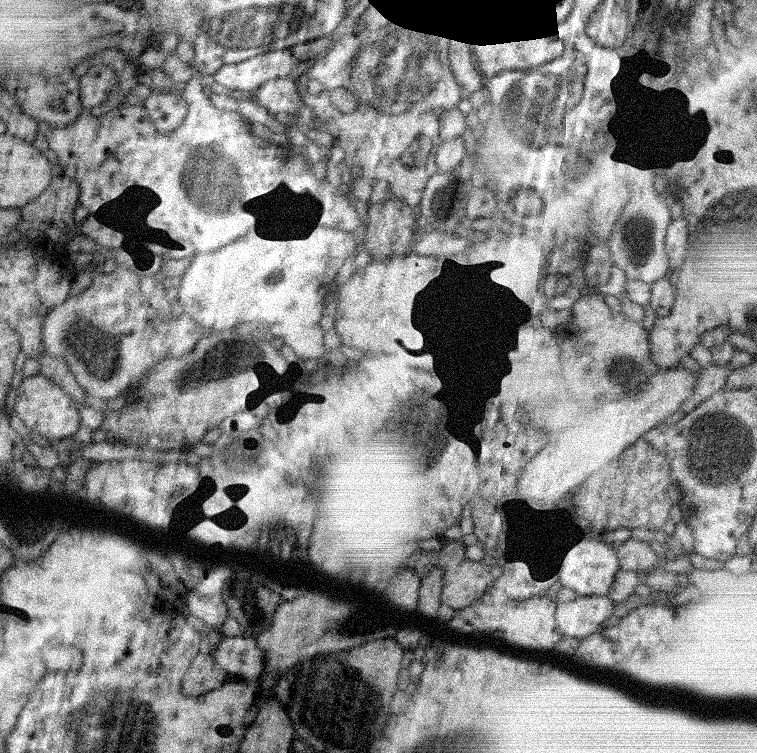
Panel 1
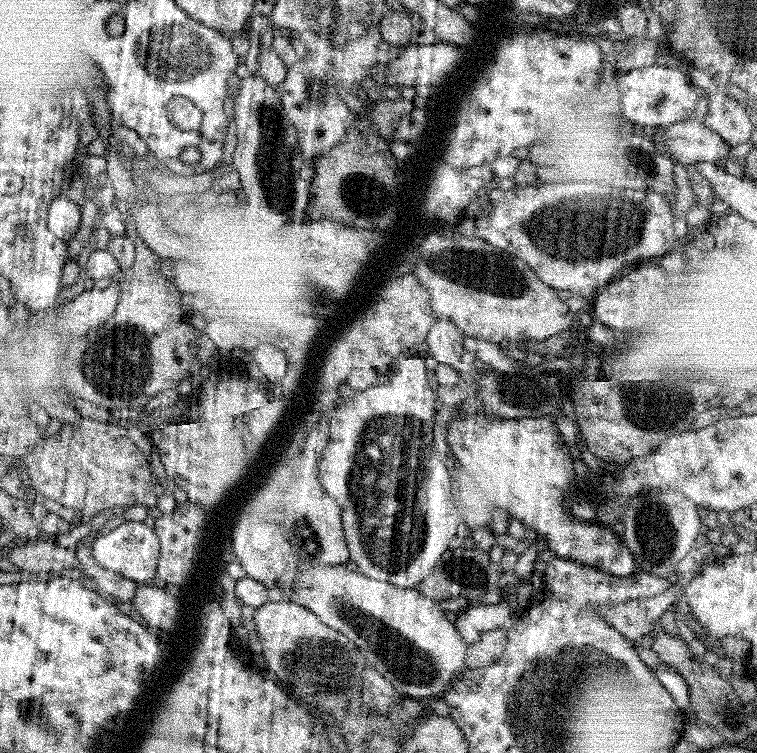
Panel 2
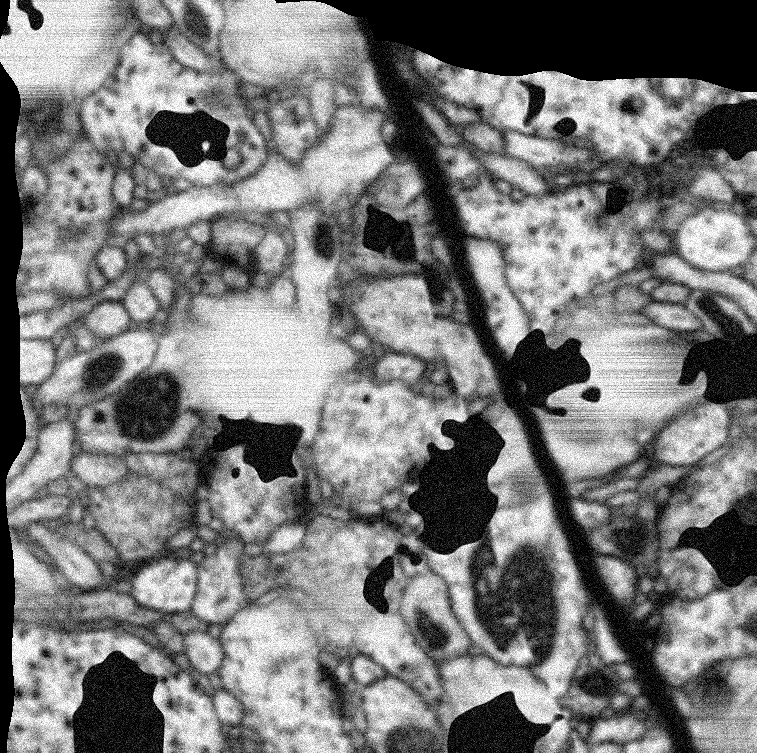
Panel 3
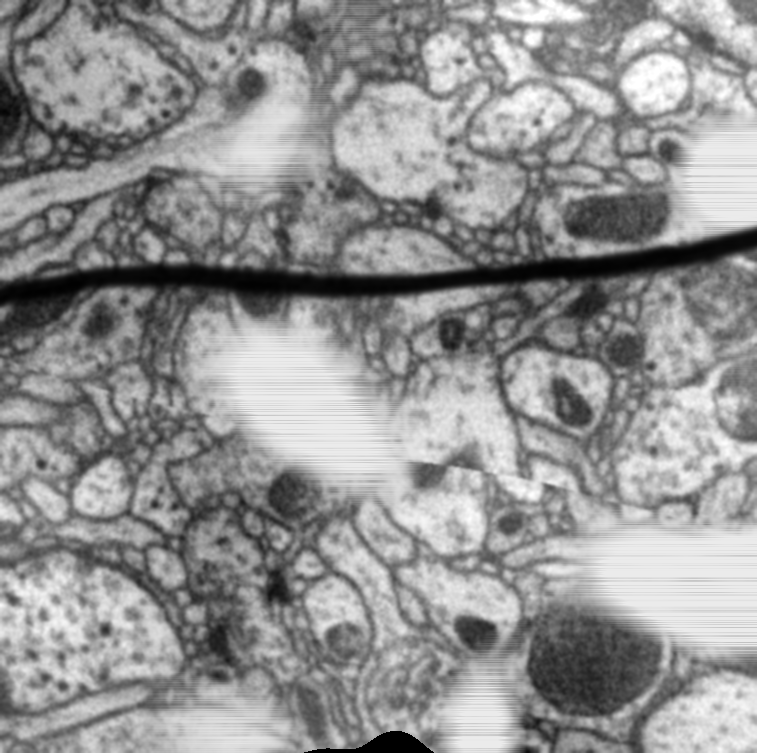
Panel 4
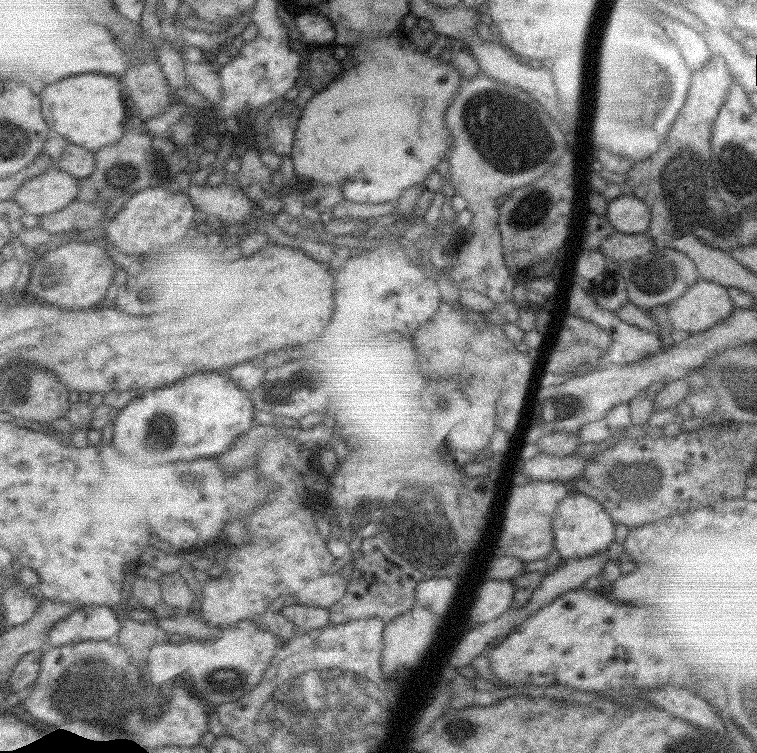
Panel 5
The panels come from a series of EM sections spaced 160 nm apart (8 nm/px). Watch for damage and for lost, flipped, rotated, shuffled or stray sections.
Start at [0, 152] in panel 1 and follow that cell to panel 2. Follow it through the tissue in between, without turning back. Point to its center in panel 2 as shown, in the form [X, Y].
[653, 96]

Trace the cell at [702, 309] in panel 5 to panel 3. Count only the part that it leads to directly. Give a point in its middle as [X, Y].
[30, 362]

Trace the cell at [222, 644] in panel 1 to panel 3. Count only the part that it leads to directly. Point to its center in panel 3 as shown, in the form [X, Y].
[623, 729]

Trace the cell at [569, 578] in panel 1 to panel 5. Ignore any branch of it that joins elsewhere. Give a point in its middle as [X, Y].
[584, 529]

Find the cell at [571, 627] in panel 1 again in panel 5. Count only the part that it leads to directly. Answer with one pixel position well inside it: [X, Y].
[486, 602]

